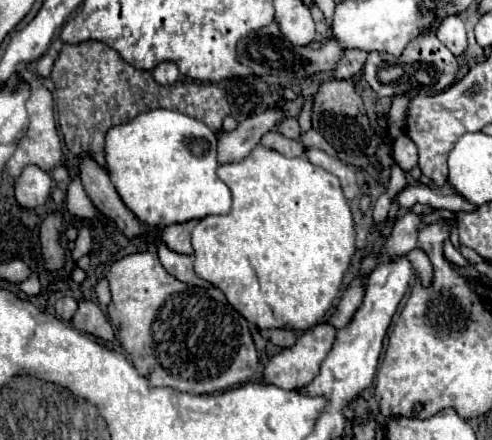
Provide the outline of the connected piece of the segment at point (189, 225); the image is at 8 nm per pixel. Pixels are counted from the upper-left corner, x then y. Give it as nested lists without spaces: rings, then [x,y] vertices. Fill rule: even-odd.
[[[195,220],[185,222],[185,224],[171,224],[165,226],[161,232],[163,244],[167,244],[169,250],[177,254],[191,254],[191,230],[195,228]]]

